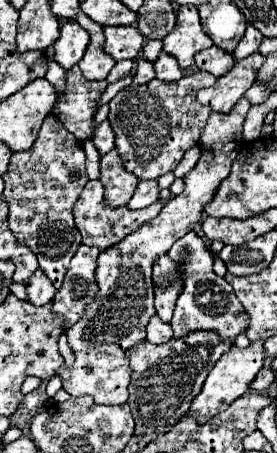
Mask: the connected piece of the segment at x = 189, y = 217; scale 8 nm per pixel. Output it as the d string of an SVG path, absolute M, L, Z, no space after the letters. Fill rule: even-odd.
M242 97L230 113L212 111L200 137L200 161L188 173L190 185L186 185L184 193L168 199L162 211L152 221L136 229L136 233L130 233L128 237L124 237L124 241L118 241L116 245L100 253L96 269L96 281L100 291L94 303L88 305L88 309L84 311L84 317L66 333L76 361L72 367L58 369L64 389L72 397L90 395L100 405L124 405L128 401L130 367L124 351L146 337L146 323L156 313L152 291L152 265L156 257L166 255L166 251L176 239L194 229L194 225L202 219L204 205L212 199L220 181L228 177L232 161L240 149L242 123L248 109L250 103L246 97Z

